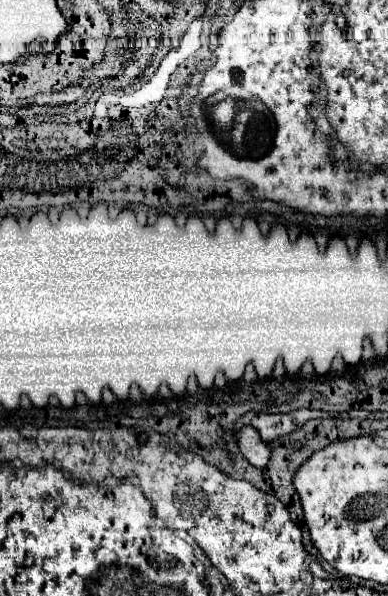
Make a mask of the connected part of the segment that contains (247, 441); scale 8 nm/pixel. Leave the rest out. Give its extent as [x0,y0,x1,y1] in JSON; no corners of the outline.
[237,427,271,469]

